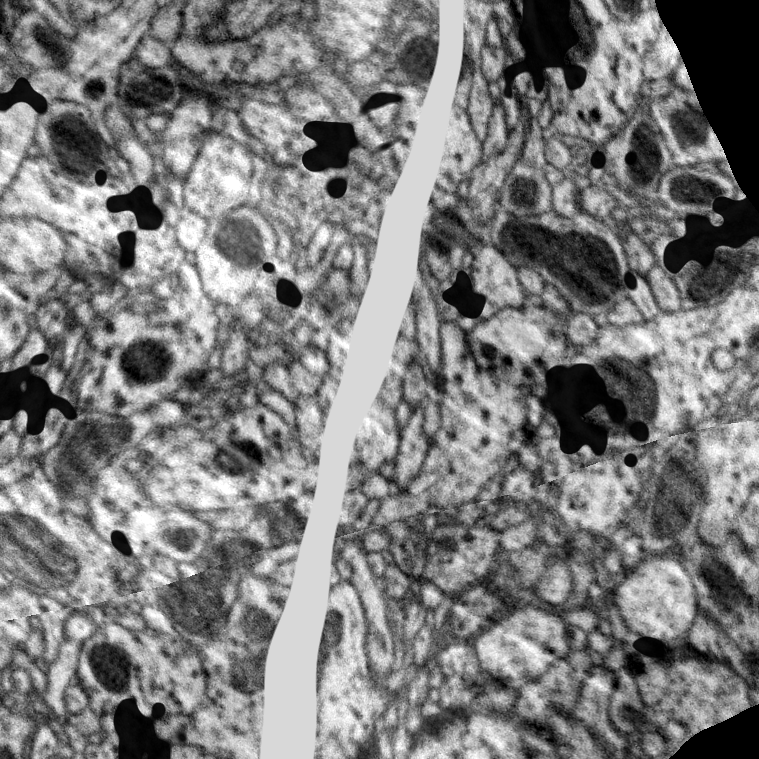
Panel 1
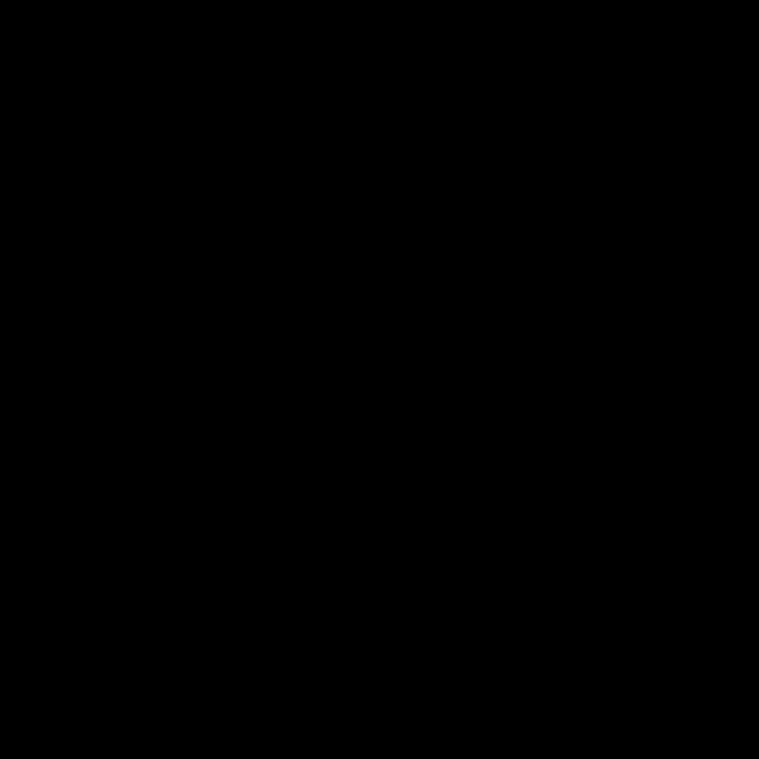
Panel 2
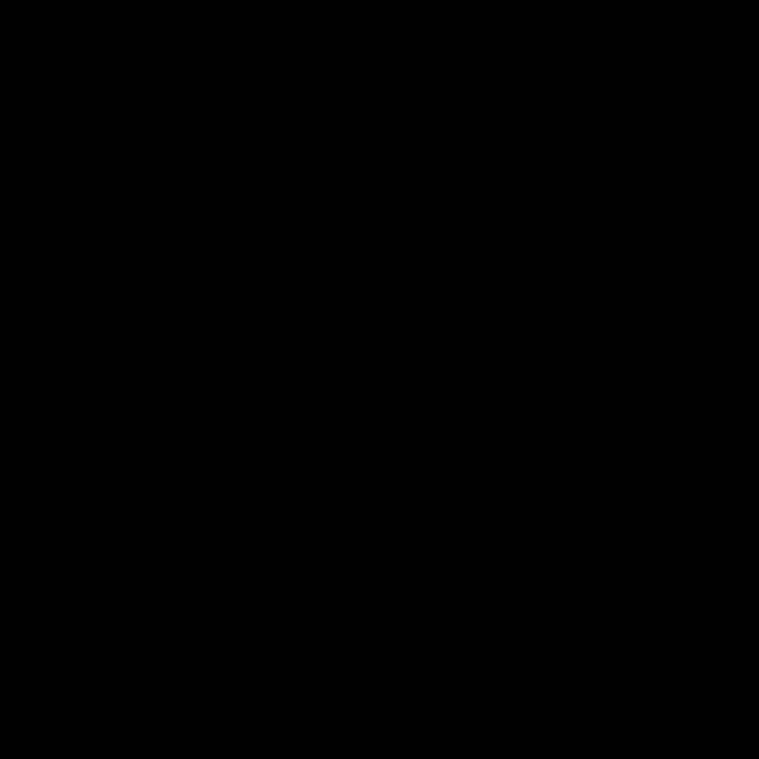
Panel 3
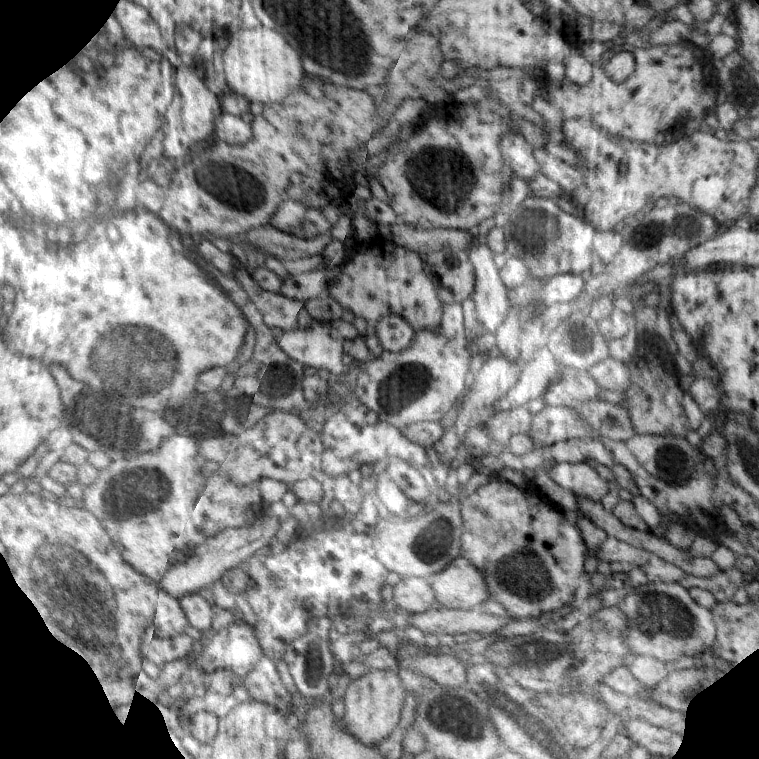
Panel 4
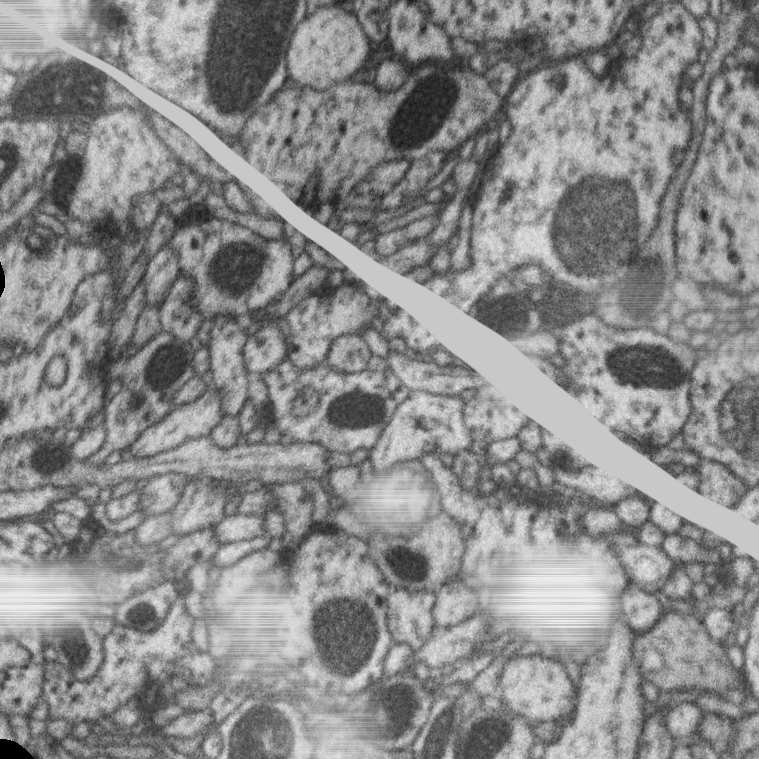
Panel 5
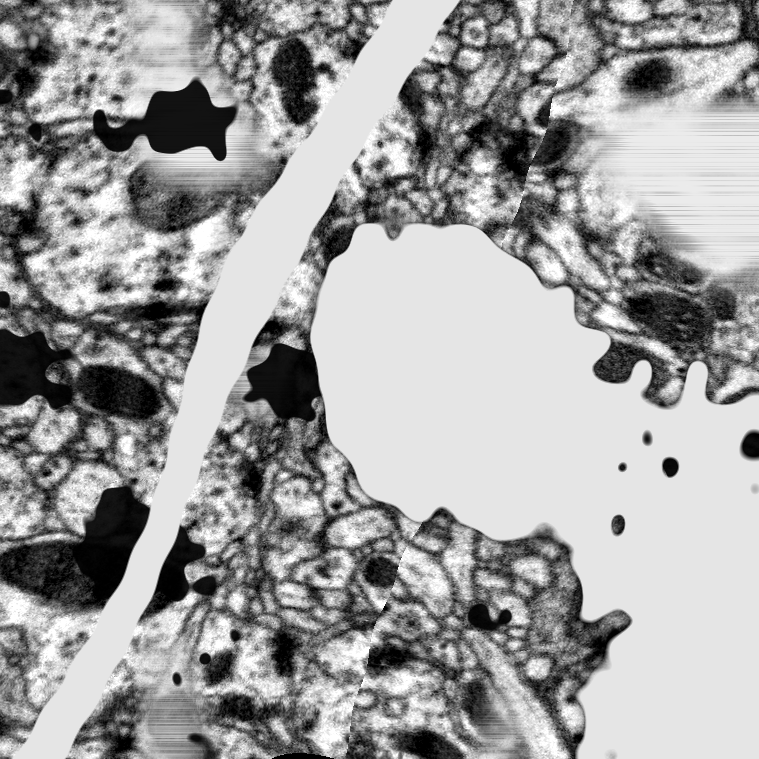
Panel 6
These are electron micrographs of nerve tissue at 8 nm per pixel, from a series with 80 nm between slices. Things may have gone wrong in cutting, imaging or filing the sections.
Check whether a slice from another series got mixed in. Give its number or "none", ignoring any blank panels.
none

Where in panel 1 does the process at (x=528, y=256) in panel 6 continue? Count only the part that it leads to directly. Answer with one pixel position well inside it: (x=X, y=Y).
(x=191, y=229)

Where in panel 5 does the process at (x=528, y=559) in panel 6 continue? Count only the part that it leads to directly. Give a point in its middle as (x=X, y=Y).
(x=154, y=529)

